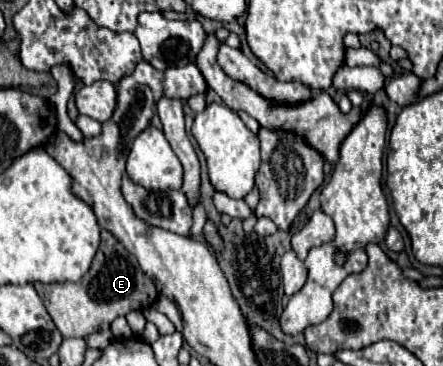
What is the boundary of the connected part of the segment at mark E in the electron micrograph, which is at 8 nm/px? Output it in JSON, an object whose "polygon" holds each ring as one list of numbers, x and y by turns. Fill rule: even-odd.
{"polygon":[[101,230,99,252,95,254,89,272,79,282,35,282,35,290,63,338,87,338,99,330,107,330,117,316,125,316,131,310,145,310,159,298,155,284,147,280,137,258,131,256,127,248,123,248,123,244,107,230]]}

